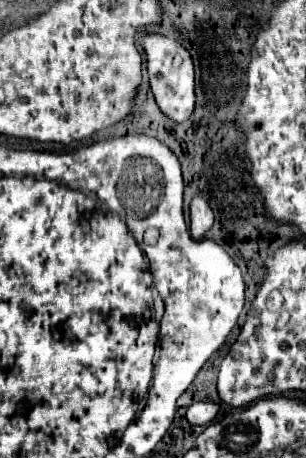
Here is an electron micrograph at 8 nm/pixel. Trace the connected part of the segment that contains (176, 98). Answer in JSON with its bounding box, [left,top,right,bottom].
[140,34,194,122]

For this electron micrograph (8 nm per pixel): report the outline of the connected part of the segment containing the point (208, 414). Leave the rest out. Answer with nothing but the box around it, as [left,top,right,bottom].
[186,400,220,426]

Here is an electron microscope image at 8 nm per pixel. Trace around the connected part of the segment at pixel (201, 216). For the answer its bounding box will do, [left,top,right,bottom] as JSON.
[190,196,214,238]

